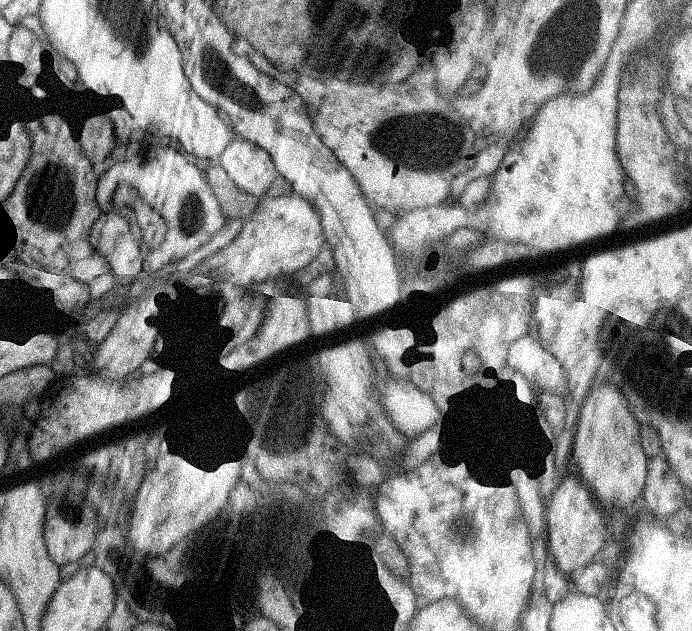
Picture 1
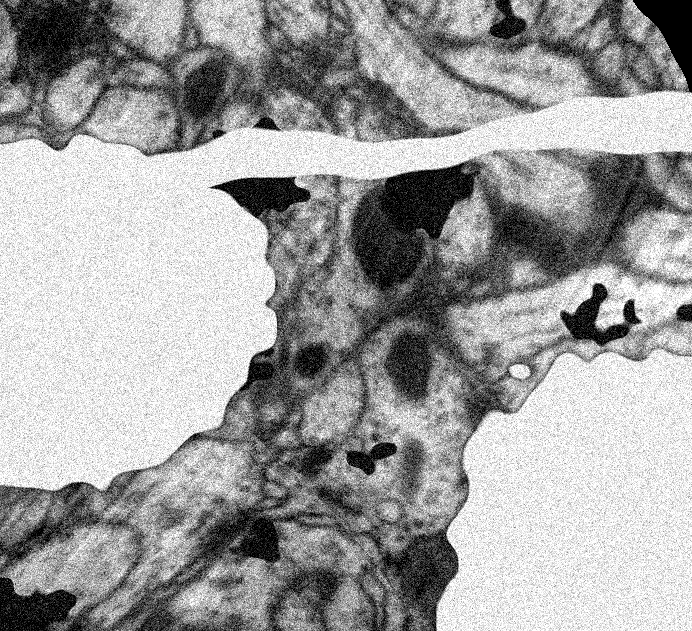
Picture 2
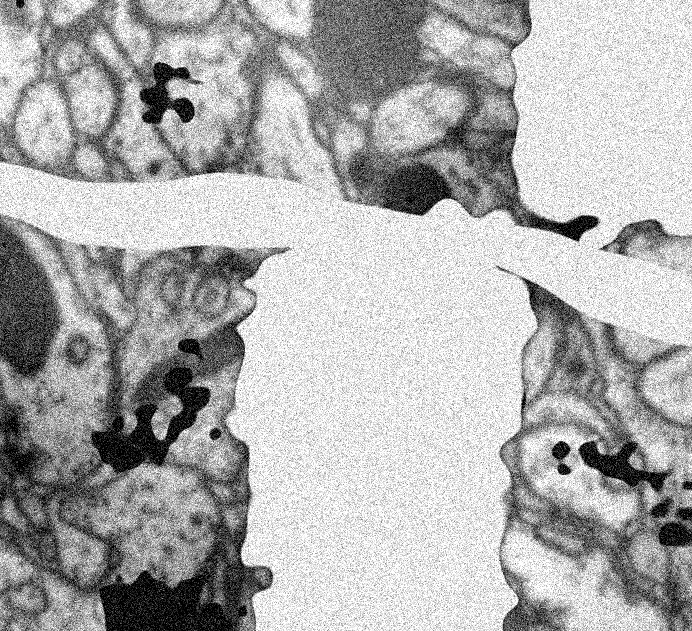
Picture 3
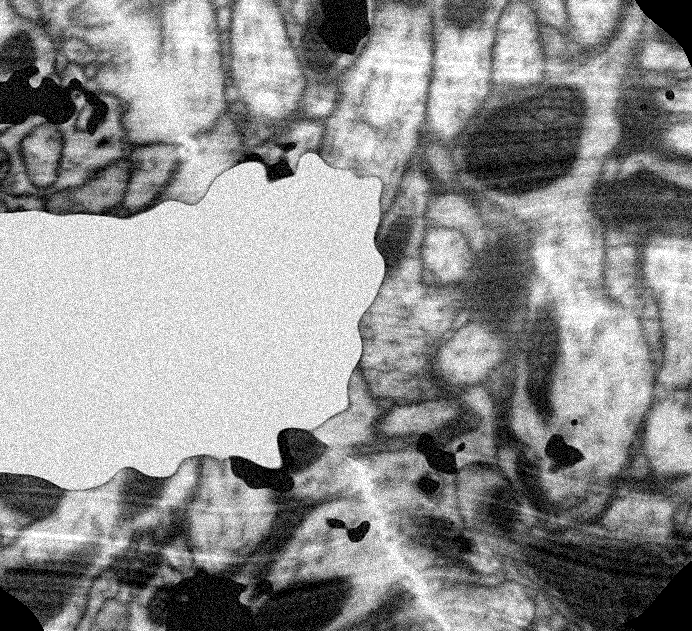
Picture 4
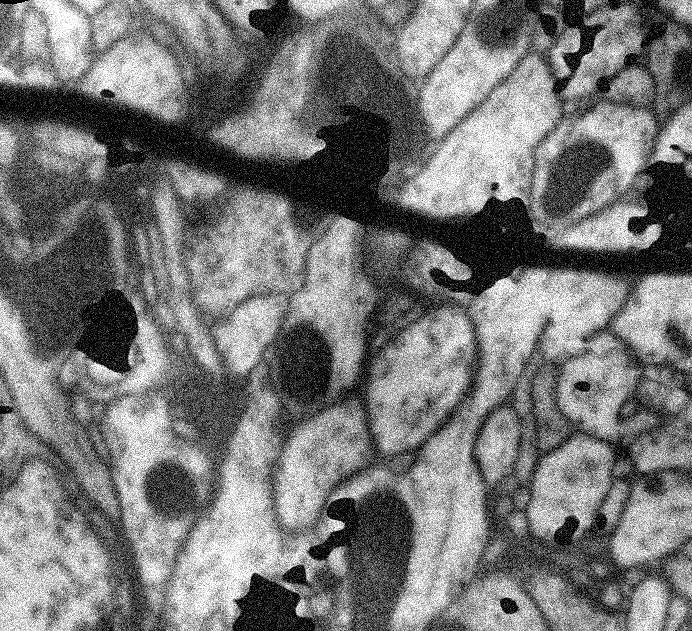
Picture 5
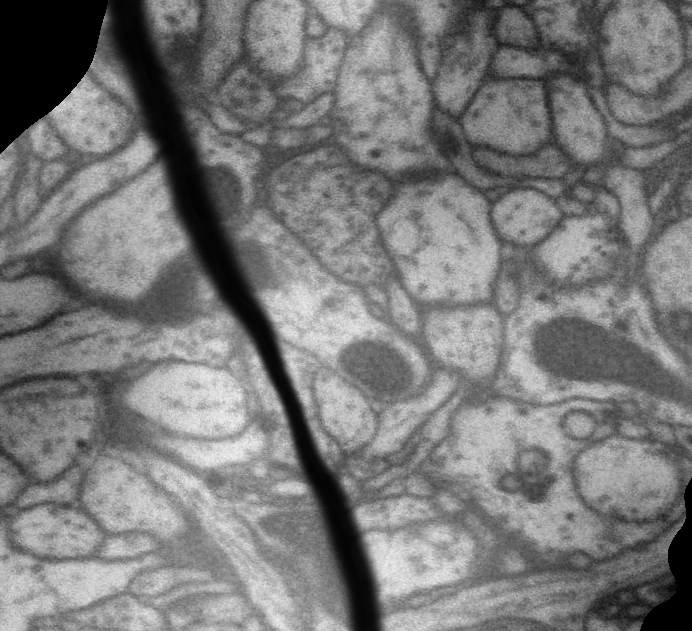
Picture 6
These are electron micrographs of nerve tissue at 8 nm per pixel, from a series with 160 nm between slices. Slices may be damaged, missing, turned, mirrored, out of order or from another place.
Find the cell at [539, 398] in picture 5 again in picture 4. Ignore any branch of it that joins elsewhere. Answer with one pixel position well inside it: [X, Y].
[101, 195]

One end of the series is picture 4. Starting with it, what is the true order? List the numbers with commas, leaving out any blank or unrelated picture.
4, 5, 6, 2, 3, 1

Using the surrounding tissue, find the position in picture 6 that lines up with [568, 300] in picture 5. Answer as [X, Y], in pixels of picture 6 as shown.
[385, 133]

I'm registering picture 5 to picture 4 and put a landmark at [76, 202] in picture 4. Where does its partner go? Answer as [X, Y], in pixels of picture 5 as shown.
[556, 415]

